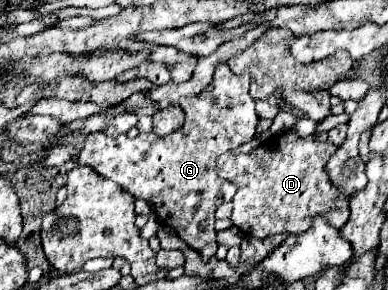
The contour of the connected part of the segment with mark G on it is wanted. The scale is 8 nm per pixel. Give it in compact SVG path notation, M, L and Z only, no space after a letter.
M220 65L212 83L202 93L180 99L186 121L178 131L166 137L138 133L134 139L126 135L108 137L104 133L90 133L78 155L78 163L90 165L96 173L108 177L132 197L148 201L160 223L170 227L204 261L208 261L218 249L214 211L218 205L232 201L236 193L232 181L218 179L216 161L222 153L252 141L258 123L248 87L248 75L234 75L226 65Z

